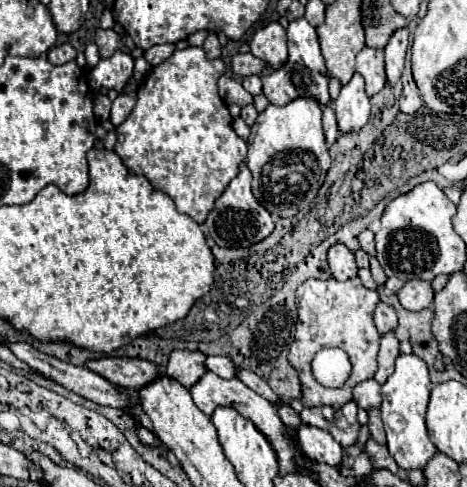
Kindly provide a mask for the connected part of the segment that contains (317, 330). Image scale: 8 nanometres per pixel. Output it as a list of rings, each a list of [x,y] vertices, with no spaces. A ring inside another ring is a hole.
[[[334,278],[328,280],[306,280],[296,290],[296,308],[298,308],[298,322],[296,322],[296,336],[290,346],[288,362],[298,370],[300,384],[302,384],[302,402],[306,406],[334,406],[342,408],[346,402],[352,400],[352,388],[368,378],[374,378],[378,364],[378,346],[380,334],[374,326],[372,312],[378,304],[378,292],[368,290],[362,286],[360,278],[350,278],[346,282],[338,282]],[[338,346],[348,352],[352,362],[352,374],[348,378],[348,388],[322,388],[312,372],[310,362],[320,348]]]

